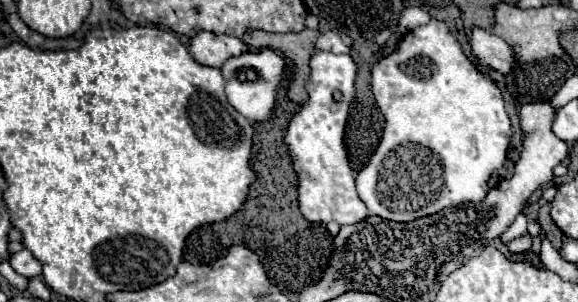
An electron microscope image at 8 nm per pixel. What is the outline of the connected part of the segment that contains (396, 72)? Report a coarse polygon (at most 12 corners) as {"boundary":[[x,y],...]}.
{"boundary":[[442,20],[372,68],[386,126],[356,180],[410,222],[482,202],[502,92]]}

